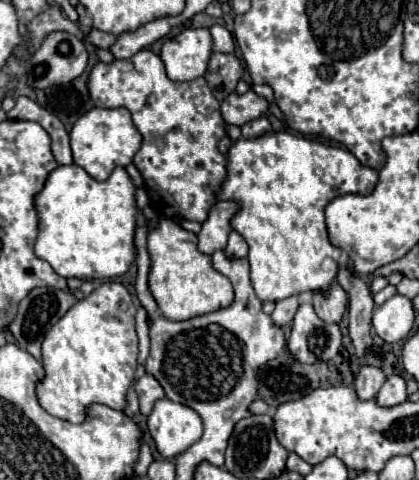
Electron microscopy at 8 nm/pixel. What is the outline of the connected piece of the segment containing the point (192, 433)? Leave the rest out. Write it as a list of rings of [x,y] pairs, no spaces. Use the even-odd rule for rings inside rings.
[[[162,398],[148,416],[148,430],[158,446],[158,452],[164,458],[174,458],[200,440],[202,420],[192,408]]]

